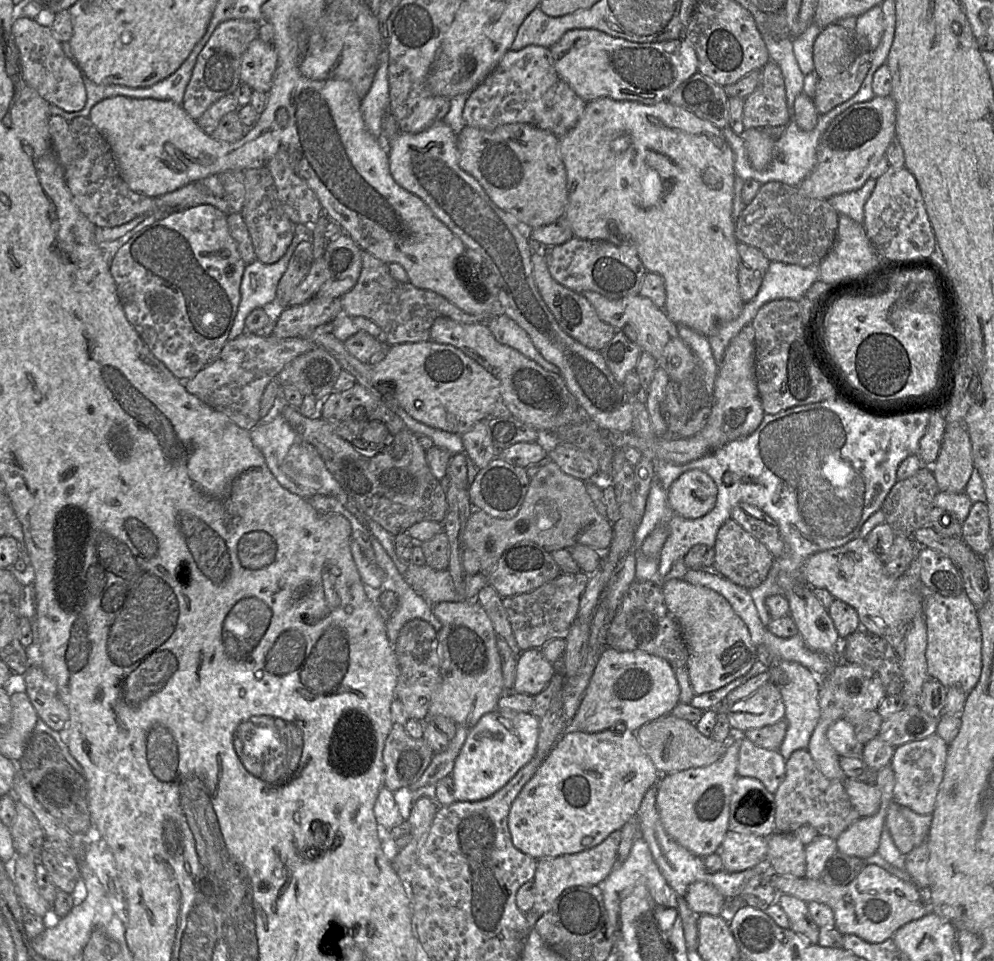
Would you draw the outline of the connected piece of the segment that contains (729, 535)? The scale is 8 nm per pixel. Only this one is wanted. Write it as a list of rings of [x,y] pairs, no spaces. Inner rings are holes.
[[[733,519],[726,521],[718,531],[713,569],[730,582],[752,590],[766,578],[774,562],[774,558],[764,544],[745,531]]]

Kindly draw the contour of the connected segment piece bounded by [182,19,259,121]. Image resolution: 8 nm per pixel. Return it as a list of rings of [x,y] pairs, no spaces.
[[[232,19],[220,23],[199,53],[192,75],[184,92],[182,107],[197,121],[217,100],[233,92],[240,83],[241,58],[248,45],[258,37],[259,23]]]

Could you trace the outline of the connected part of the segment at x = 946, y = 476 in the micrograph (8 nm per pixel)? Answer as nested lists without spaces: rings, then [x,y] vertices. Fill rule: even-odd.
[[[946,423],[938,458],[928,467],[940,491],[964,492],[974,464],[970,437],[963,423]]]

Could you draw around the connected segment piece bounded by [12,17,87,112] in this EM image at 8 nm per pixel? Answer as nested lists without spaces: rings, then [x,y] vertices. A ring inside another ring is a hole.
[[[22,17],[13,21],[12,36],[19,52],[24,81],[49,104],[66,112],[82,110],[87,99],[83,74],[77,64],[64,54],[61,42],[52,29],[38,24],[33,19]]]

